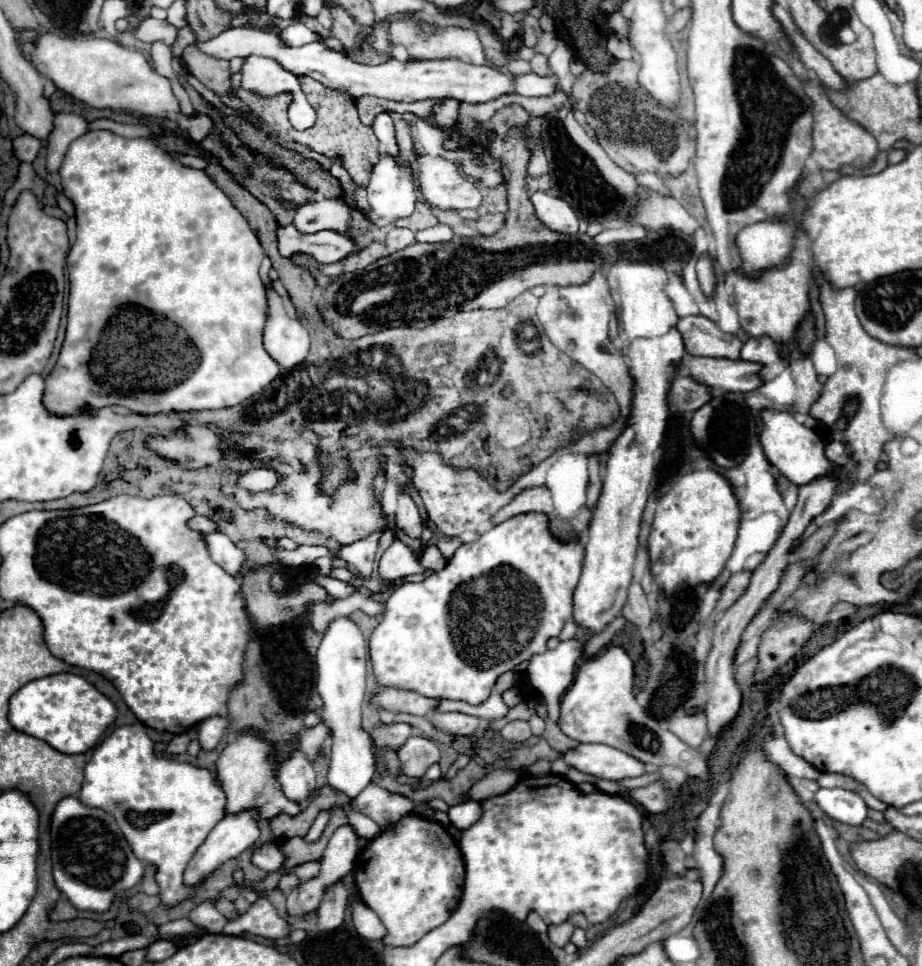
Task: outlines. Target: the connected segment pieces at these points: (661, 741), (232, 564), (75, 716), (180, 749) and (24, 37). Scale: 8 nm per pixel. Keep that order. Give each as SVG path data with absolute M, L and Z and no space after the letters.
M609 647L597 657L581 661L577 677L569 693L561 699L559 723L561 731L579 743L605 743L625 751L645 765L677 767L689 777L701 781L711 779L707 757L699 749L689 747L671 731L663 731L659 723L643 709L633 695L633 661L621 647Z
M219 531L203 537L209 545L209 555L213 557L213 561L217 561L231 575L241 573L243 565L247 563L247 555L243 549L239 549L225 533L219 533Z
M49 675L37 681L27 683L23 689L19 689L11 699L9 699L9 723L13 729L27 733L31 737L43 739L47 741L51 747L55 747L61 753L73 755L73 753L85 753L89 749L93 749L99 739L105 735L107 727L113 725L117 715L115 705L103 695L99 693L93 685L87 685L87 681L79 675Z
M183 733L183 735L175 735L173 739L171 739L171 743L167 745L167 753L171 753L171 755L179 755L179 753L185 753L185 749L187 749L187 745L189 745L189 737Z
M21 29L17 33L23 55L33 67L43 65L45 77L55 83L57 89L69 93L71 97L97 107L97 109L127 109L139 111L161 119L173 119L183 129L189 131L193 141L201 141L211 133L211 119L207 115L185 117L181 113L179 101L171 91L169 79L161 77L149 61L133 49L127 49L115 41L95 39L95 37L61 37L55 33L39 33L39 29Z

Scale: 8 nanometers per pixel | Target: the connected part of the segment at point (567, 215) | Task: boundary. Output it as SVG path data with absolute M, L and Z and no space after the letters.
M537 191L529 197L533 209L535 209L535 217L549 227L551 231L557 233L577 233L577 213L573 211L573 207L569 203L565 203L559 197L551 197L543 191Z

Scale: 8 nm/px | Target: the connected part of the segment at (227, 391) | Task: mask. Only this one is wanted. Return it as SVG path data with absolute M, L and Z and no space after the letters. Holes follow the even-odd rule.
M89 131L81 137L77 137L77 141L73 141L69 145L67 155L63 159L63 165L59 169L59 175L61 175L63 195L75 205L77 239L71 245L71 251L67 255L67 271L69 271L69 283L71 283L69 305L67 305L67 335L65 335L59 359L57 359L53 371L45 379L43 405L49 413L67 417L67 415L95 413L101 407L113 407L113 405L125 407L125 409L129 409L133 413L141 413L141 415L167 413L167 411L223 409L223 407L239 405L241 401L249 399L253 393L263 391L281 373L281 367L263 349L263 325L265 325L265 317L267 317L267 299L265 299L265 285L259 277L259 265L261 265L261 259L265 257L265 251L261 249L257 235L249 229L249 223L231 205L229 197L225 197L225 193L207 177L205 171L195 171L191 167L181 165L167 149L155 145L149 137L125 139L125 137L119 137L111 131ZM97 383L113 387L119 393L105 393L105 389L101 389L101 385L97 385Z

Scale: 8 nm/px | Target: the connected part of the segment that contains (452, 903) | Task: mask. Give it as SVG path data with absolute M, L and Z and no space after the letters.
M405 815L395 827L381 831L355 861L361 897L381 917L389 931L383 943L391 947L415 945L425 933L443 925L461 899L463 879L463 855L453 837L443 825L419 815Z

